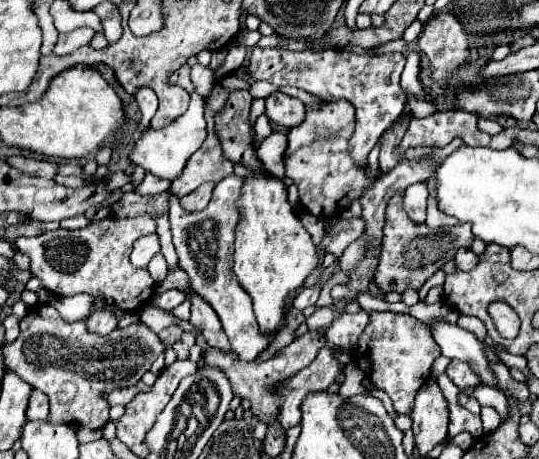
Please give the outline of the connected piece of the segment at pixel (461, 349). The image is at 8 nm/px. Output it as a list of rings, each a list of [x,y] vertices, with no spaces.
[[[443,320],[431,322],[429,328],[443,356],[457,358],[463,362],[473,362],[473,370],[477,370],[477,374],[485,378],[485,384],[493,388],[497,386],[495,374],[489,368],[489,362],[483,354],[483,344],[475,338],[475,334],[469,334],[467,330],[461,330],[457,324],[449,324]]]

